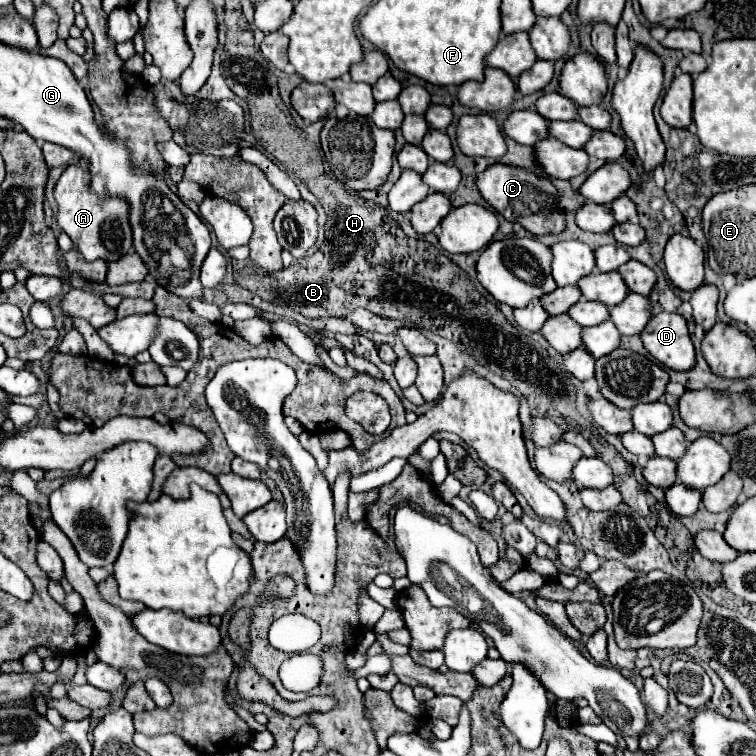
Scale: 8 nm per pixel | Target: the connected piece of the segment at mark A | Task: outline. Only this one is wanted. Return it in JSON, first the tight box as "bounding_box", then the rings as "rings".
{"bounding_box":[54,158,132,262],"rings":[[[86,158],[68,164],[68,168],[62,172],[54,188],[54,198],[58,202],[58,226],[72,238],[74,248],[80,250],[86,260],[92,262],[104,258],[106,262],[112,262],[130,252],[132,248],[130,204],[120,196],[98,196],[90,190],[90,162]]]}

